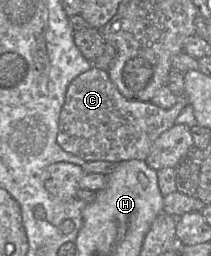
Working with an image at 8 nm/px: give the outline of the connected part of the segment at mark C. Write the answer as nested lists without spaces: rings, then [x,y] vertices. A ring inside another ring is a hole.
[[[92,67],[69,85],[60,113],[57,143],[65,152],[84,161],[104,161],[114,165],[129,160],[145,160],[153,142],[176,123],[180,112],[189,105],[187,98],[178,98],[170,109],[162,109],[151,102],[129,101],[124,98],[109,78],[107,71]]]

